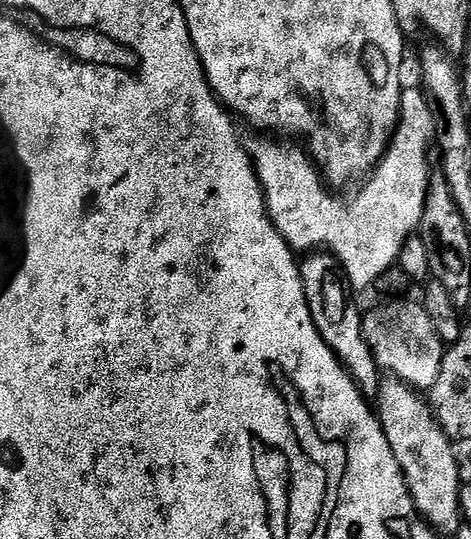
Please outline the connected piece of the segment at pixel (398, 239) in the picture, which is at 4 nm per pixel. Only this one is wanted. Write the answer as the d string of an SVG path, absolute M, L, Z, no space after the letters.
M405 89L400 96L400 121L396 123L396 131L388 144L384 158L368 175L366 181L359 187L357 194L349 198L339 198L339 193L333 192L324 181L317 165L312 161L312 155L303 145L292 140L277 140L272 136L256 136L250 142L252 163L256 165L256 175L264 185L264 199L268 205L268 214L278 228L278 232L292 247L293 251L327 252L340 261L347 281L358 289L367 286L375 287L380 277L386 271L393 269L399 263L400 253L408 238L413 237L420 229L420 221L426 208L428 195L428 153L433 153L436 137L436 119L434 111L423 89Z

